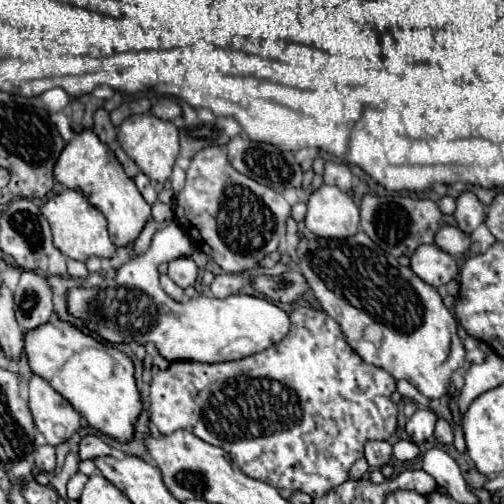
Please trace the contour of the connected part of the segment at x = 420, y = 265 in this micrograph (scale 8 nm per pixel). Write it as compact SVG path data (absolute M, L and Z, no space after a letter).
M421 244L411 256L411 270L433 286L447 284L459 272L455 258L443 252L437 244Z

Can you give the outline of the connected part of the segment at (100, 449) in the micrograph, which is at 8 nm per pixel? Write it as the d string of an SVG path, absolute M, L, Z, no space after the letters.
M87 434L87 436L83 436L81 438L81 442L79 442L79 452L81 452L81 458L85 460L85 458L95 458L95 456L107 456L107 454L111 454L111 446L105 442L105 440L101 440L99 436L95 436L95 434Z

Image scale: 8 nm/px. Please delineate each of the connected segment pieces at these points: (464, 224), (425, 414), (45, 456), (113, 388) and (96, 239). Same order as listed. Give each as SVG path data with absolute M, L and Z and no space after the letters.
M463 192L457 198L455 220L457 220L457 226L465 234L471 234L485 220L485 208L483 208L483 204L479 202L479 198L473 192Z
M421 406L409 420L407 420L407 434L415 444L425 442L429 436L433 436L437 424L437 414L425 406Z
M45 444L35 450L35 464L39 470L51 472L55 468L55 446Z
M51 320L23 336L33 374L49 380L49 384L73 404L87 424L105 436L121 442L133 434L133 424L141 412L141 396L133 378L133 362L115 344L95 340L65 320Z
M63 190L61 194L49 198L43 206L41 206L43 216L47 218L47 222L51 224L53 230L53 242L57 244L57 248L75 260L85 262L89 256L99 256L99 258L111 258L115 254L115 244L109 238L107 232L107 220L105 216L87 200L85 194L81 194L79 190Z

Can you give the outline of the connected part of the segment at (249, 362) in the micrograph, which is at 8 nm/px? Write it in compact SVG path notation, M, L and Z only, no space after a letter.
M299 306L289 314L289 320L291 320L289 332L279 344L275 344L275 346L271 346L259 354L253 354L249 358L243 358L237 362L217 362L217 364L177 360L177 362L171 362L167 370L159 370L157 366L153 366L153 370L151 370L153 380L151 380L151 394L149 394L149 414L151 414L149 418L161 434L171 434L171 432L183 428L183 430L193 432L195 436L203 438L205 442L209 442L213 446L221 446L231 456L235 466L239 466L251 478L265 480L267 484L277 488L277 492L283 498L291 498L291 494L297 490L307 492L313 498L323 498L329 490L333 490L333 488L341 486L345 480L349 480L349 468L355 460L363 458L365 442L387 440L395 432L395 428L397 428L397 404L391 400L391 394L395 392L395 378L389 372L385 372L383 368L377 368L373 364L363 362L363 358L359 354L355 354L355 350L345 342L339 324L327 312Z

